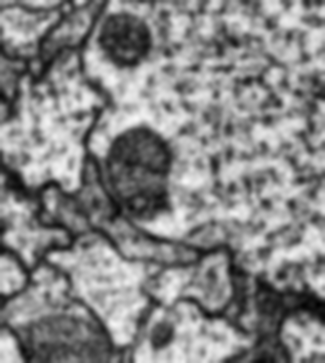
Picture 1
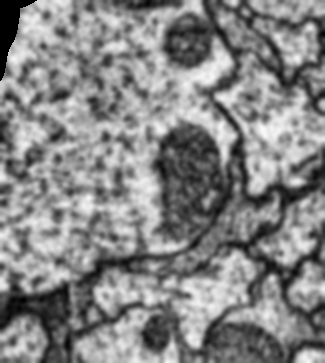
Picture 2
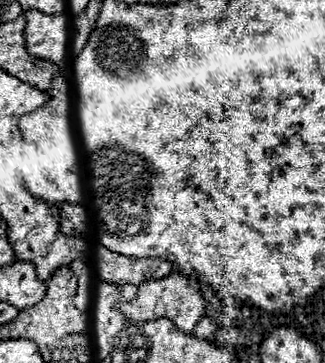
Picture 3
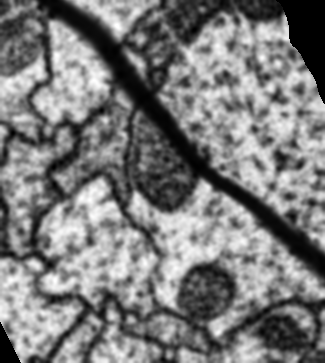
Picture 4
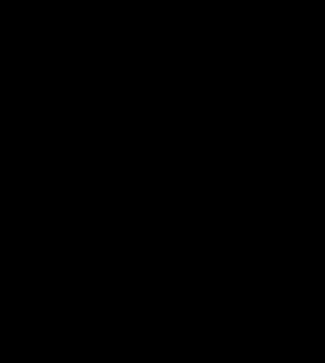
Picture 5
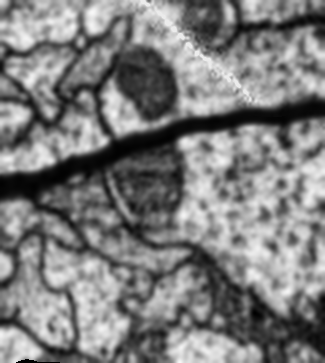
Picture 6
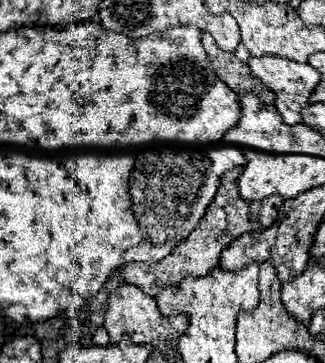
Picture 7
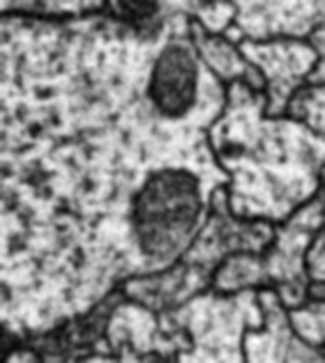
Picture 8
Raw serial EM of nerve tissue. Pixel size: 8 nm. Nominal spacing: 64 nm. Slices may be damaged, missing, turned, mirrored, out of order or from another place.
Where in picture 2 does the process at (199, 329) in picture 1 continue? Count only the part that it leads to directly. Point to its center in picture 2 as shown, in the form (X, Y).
(138, 350)

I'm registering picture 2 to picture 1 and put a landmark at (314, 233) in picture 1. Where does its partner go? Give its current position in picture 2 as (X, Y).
(3, 231)

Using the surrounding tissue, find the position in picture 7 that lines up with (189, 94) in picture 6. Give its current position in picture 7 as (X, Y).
(136, 90)

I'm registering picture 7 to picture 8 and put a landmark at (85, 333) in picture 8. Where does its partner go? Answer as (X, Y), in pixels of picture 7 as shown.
(86, 328)

